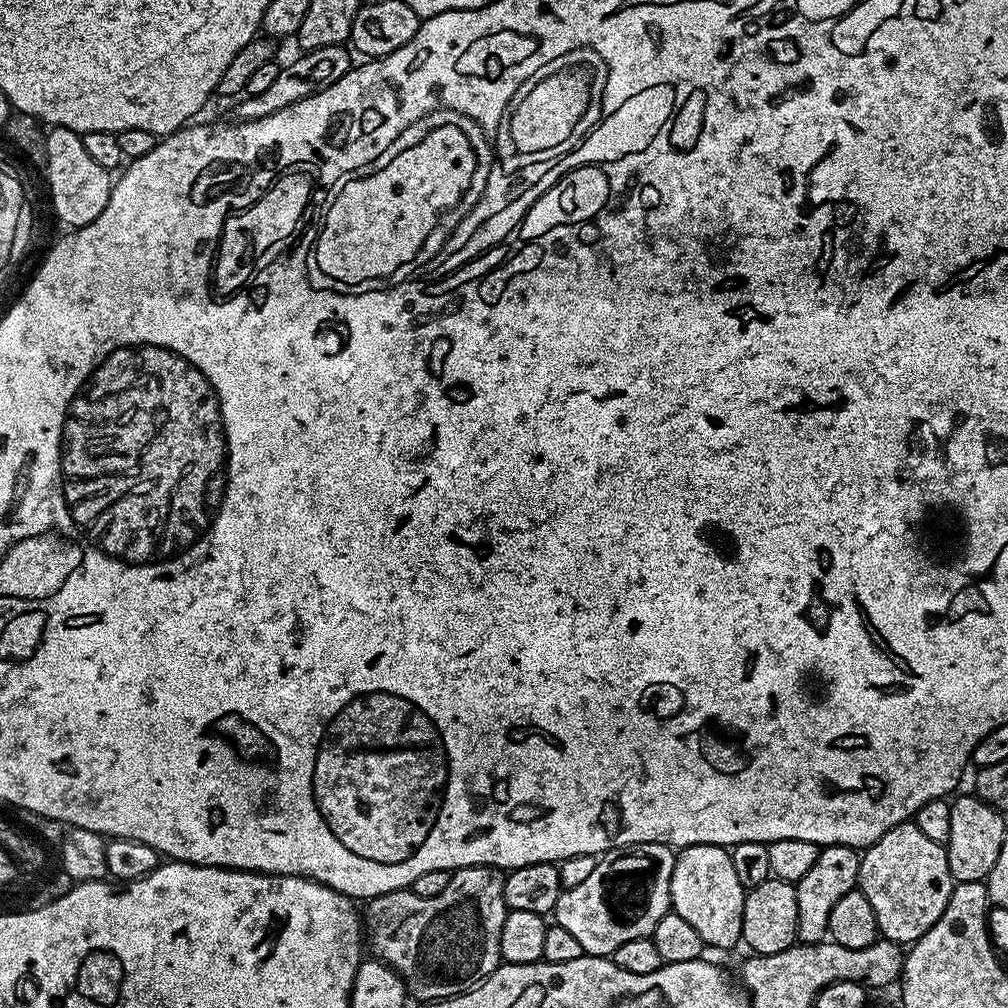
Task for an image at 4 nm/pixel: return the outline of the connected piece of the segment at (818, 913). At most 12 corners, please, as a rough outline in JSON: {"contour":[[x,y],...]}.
{"contour":[[821,847],[796,886],[802,944],[823,944],[830,914],[857,887],[861,853]]}

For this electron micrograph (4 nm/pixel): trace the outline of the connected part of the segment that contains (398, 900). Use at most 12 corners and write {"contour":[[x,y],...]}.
{"contour":[[457,868],[434,898],[373,896],[370,952],[413,1001],[500,967],[505,873]]}

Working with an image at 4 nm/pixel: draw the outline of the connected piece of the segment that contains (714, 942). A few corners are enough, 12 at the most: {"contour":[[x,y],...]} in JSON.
{"contour":[[718,844],[676,852],[671,911],[709,948],[742,940],[746,889]]}

